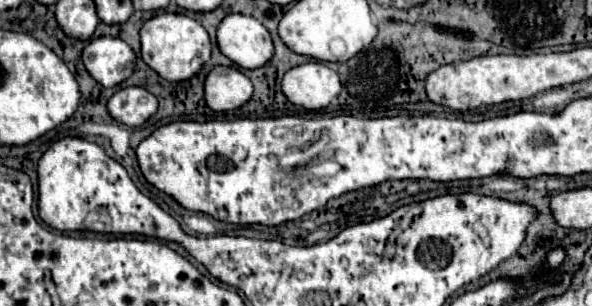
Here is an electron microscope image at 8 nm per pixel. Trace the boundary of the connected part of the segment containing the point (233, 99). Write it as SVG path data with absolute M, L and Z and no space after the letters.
M217 66L205 78L205 100L211 110L235 110L253 96L253 82L237 68Z

